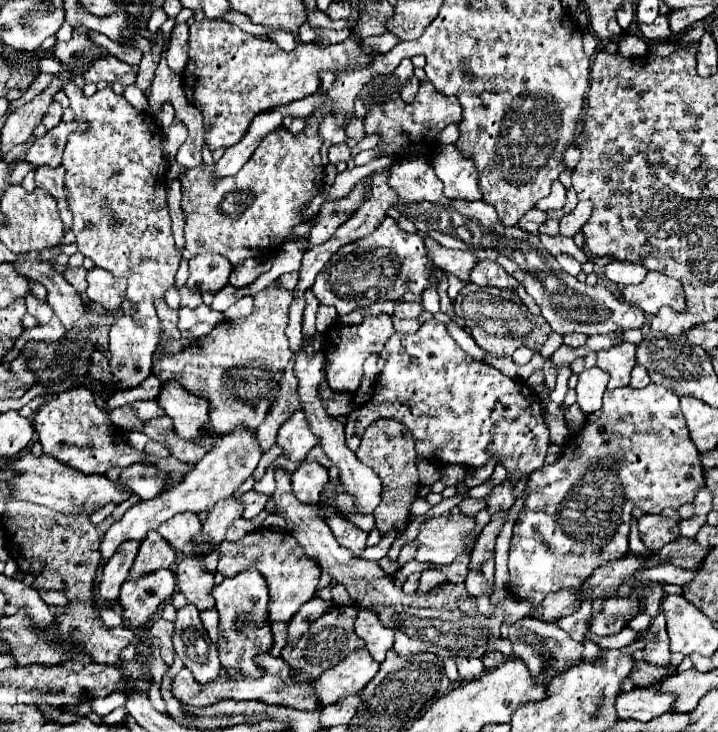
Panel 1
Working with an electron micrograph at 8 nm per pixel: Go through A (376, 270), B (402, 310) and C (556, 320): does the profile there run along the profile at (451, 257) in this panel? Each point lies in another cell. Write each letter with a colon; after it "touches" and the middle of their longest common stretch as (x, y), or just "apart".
A: touches (428, 251)
B: apart
C: touches (450, 248)

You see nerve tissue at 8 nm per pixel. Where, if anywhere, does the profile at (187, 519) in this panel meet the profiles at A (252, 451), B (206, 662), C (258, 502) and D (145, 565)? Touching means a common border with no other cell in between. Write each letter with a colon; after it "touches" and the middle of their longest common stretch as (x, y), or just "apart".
A: touches (176, 515)
B: apart
C: apart
D: touches (168, 542)

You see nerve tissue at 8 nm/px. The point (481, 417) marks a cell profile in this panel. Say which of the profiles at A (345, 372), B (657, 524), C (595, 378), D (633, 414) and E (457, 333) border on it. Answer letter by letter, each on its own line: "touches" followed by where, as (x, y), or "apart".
A: touches (386, 341)
B: apart
C: apart
D: touches (537, 468)
E: touches (460, 345)

